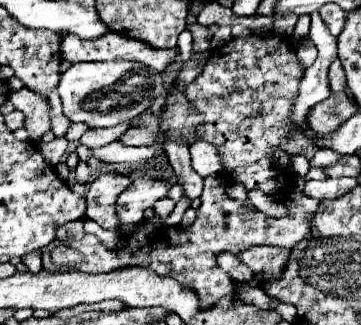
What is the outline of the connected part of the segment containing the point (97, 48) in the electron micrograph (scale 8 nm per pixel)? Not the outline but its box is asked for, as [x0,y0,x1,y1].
[61,32,177,68]

